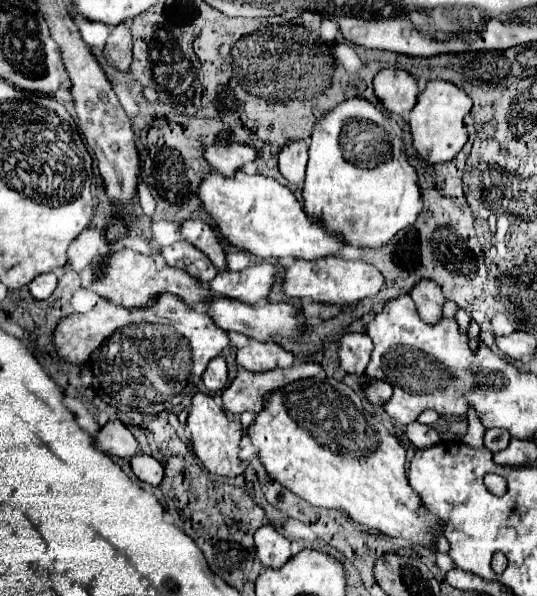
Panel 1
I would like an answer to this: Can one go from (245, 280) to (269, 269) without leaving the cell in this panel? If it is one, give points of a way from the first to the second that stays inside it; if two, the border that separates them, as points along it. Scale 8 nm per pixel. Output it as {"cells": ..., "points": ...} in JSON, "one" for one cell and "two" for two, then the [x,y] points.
{"cells":"one","points":[[257,275]]}

